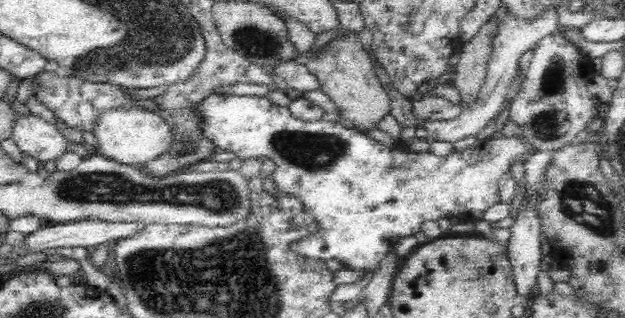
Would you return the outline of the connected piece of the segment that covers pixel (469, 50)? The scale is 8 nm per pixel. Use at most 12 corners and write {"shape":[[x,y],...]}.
{"shape":[[499,18],[458,46],[453,83],[465,105],[478,100]]}

